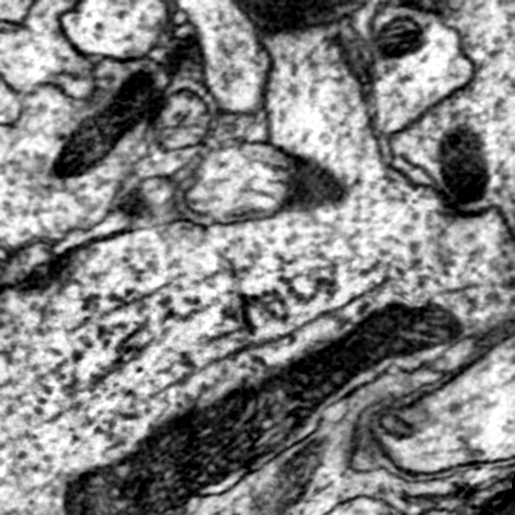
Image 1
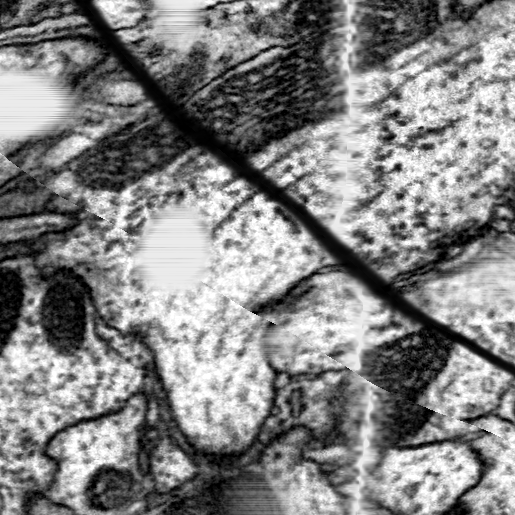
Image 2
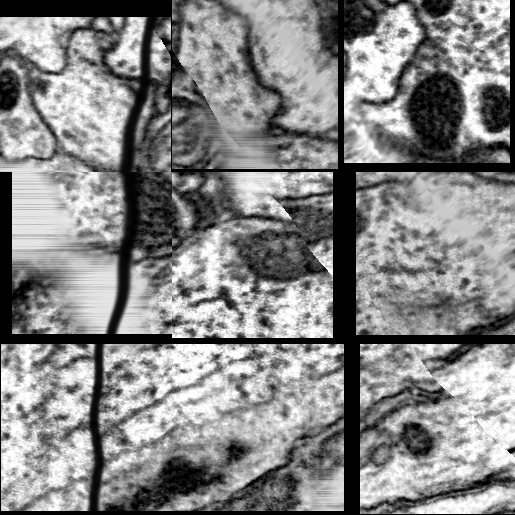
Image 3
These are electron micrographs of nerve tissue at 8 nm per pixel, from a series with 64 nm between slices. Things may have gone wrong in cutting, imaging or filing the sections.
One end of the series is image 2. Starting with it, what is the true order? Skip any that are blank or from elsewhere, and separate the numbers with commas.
2, 1, 3

